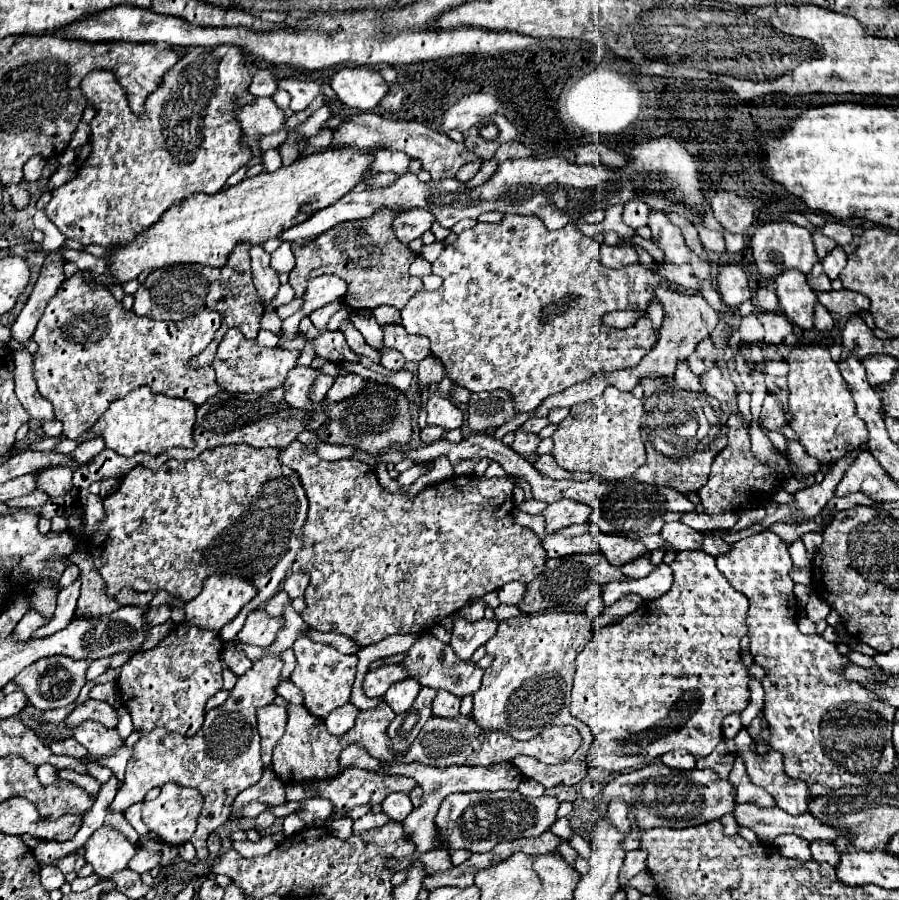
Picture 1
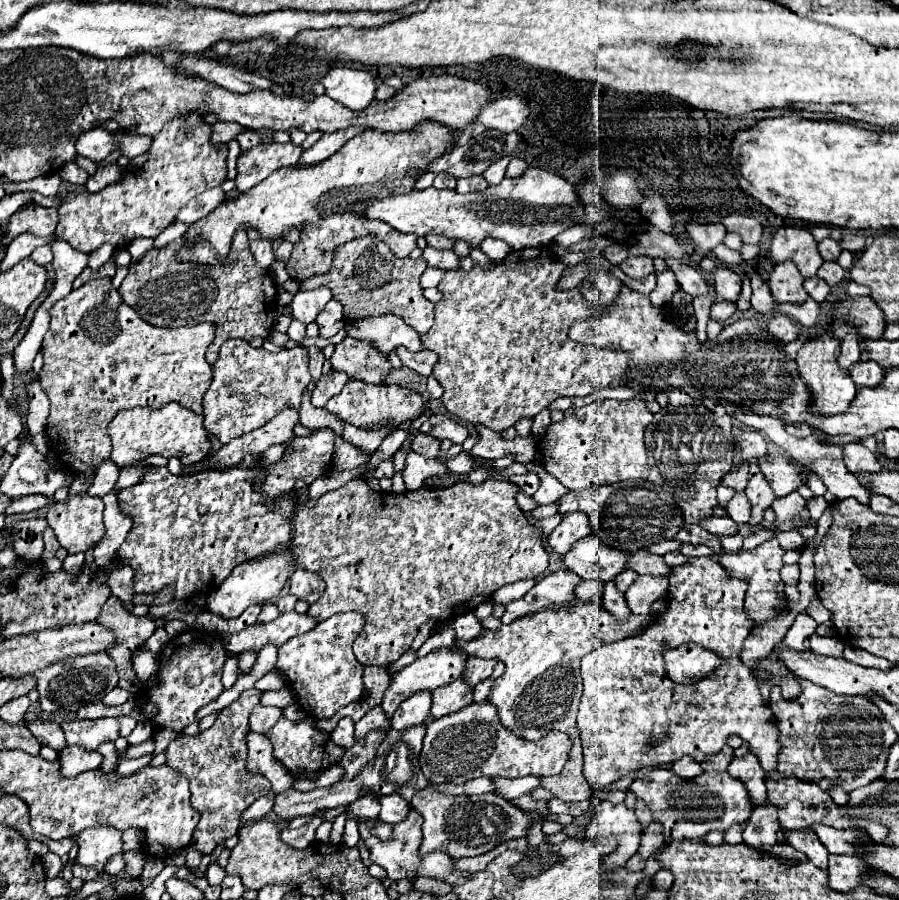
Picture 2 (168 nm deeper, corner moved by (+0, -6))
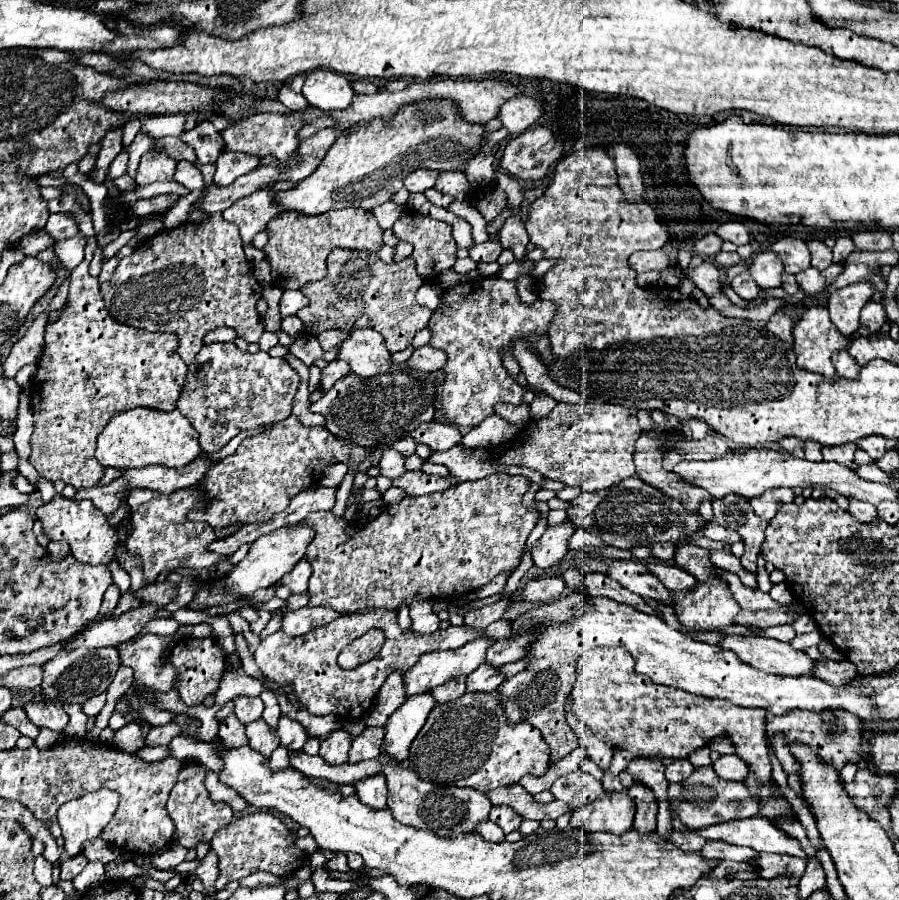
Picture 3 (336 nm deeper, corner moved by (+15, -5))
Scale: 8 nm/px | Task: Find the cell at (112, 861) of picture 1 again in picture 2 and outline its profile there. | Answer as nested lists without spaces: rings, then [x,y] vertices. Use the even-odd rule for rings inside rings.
[[[111,825],[83,829],[75,839],[79,843],[77,863],[87,865],[87,867],[91,865],[97,871],[103,871],[109,857],[123,851],[121,831]]]

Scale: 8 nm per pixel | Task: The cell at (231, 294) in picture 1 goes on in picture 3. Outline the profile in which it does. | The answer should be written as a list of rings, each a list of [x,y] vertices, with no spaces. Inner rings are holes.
[[[220,212],[210,214],[206,222],[184,222],[178,228],[162,230],[154,238],[138,244],[130,256],[120,260],[112,278],[100,286],[100,292],[114,320],[148,332],[176,332],[180,338],[178,354],[186,364],[204,346],[204,336],[220,326],[234,328],[246,342],[258,342],[264,332],[262,318],[256,310],[256,302],[262,298],[262,286],[254,278],[252,262],[244,256],[236,226],[226,222]]]

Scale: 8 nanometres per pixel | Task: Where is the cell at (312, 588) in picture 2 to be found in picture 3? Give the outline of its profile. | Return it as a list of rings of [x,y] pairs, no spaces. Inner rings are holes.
[[[300,560],[294,566],[294,570],[280,580],[280,584],[290,588],[292,594],[304,594],[308,590],[308,578],[310,578],[310,574],[312,574],[310,564],[306,560]]]

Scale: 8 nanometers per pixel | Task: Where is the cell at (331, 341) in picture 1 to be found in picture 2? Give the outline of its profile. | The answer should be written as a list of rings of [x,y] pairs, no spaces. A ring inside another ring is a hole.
[[[351,337],[335,347],[329,361],[335,371],[345,371],[349,377],[363,383],[383,383],[393,369],[387,355],[383,355],[373,343]]]

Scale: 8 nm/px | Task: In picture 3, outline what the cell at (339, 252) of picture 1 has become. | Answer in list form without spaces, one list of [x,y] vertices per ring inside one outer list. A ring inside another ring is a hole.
[[[334,248],[326,260],[328,272],[322,280],[302,286],[302,292],[310,300],[296,316],[304,322],[308,334],[320,334],[330,328],[350,328],[358,316],[372,318],[374,328],[384,336],[386,348],[398,352],[410,346],[416,332],[424,330],[432,310],[420,306],[414,298],[424,280],[416,272],[414,258],[386,264],[368,250]]]

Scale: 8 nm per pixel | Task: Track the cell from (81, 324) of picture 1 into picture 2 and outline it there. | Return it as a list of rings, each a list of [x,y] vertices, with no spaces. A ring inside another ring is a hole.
[[[93,279],[57,301],[51,309],[51,327],[43,339],[41,353],[45,365],[39,381],[51,401],[45,433],[51,441],[51,449],[59,455],[63,469],[71,473],[97,473],[99,465],[111,455],[107,425],[123,409],[143,405],[157,409],[169,401],[177,401],[201,415],[201,399],[213,379],[211,365],[205,361],[205,351],[209,343],[213,343],[213,337],[213,323],[179,329],[161,329],[143,323],[143,319],[131,307],[127,307],[127,303],[123,303],[121,295],[111,285],[111,279]]]

